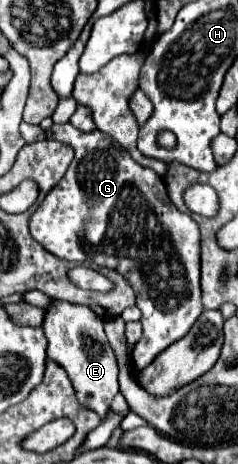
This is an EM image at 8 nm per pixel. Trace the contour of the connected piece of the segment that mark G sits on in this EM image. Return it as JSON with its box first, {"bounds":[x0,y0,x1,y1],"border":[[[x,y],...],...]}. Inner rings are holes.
{"bounds":[29,129,203,369],"border":[[[77,129],[77,159],[35,209],[29,231],[59,259],[95,263],[127,279],[143,313],[143,337],[131,353],[135,369],[145,369],[163,349],[187,335],[203,311],[197,223],[177,213],[153,169],[135,163],[127,149],[99,129],[89,133]]]}

